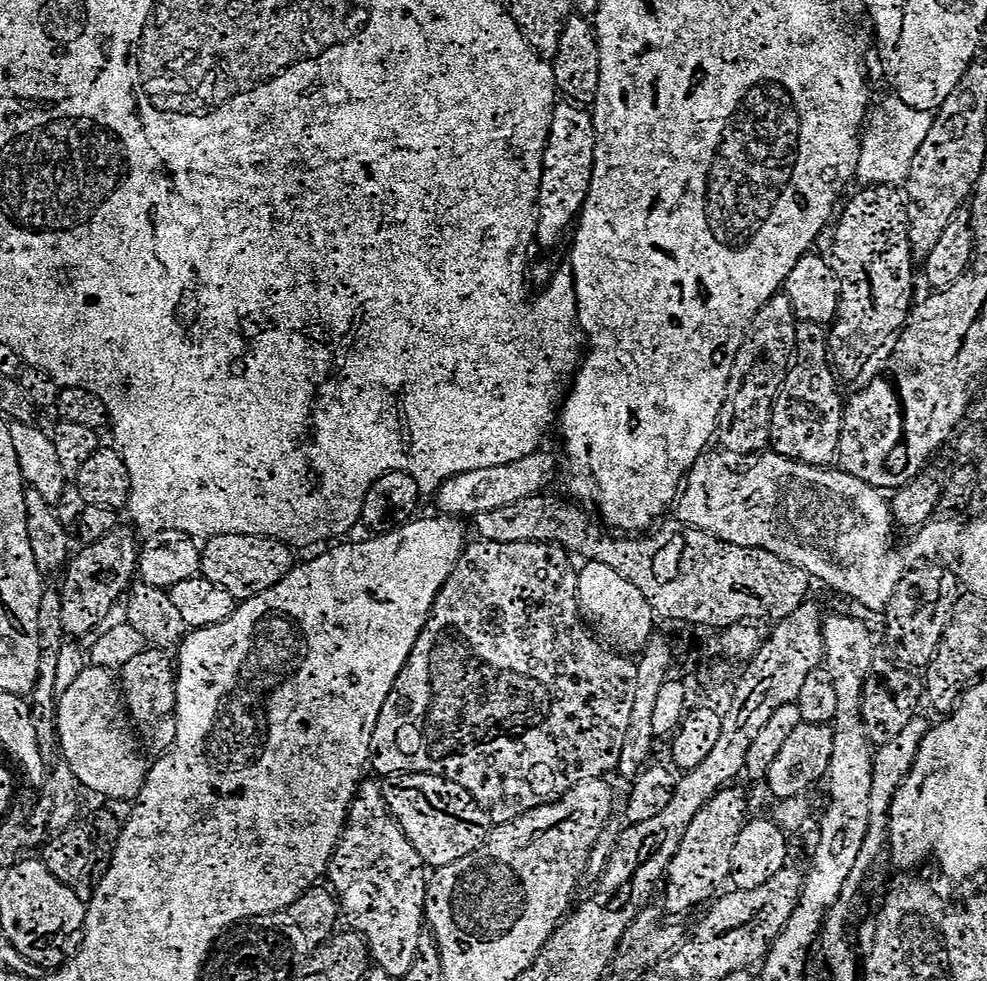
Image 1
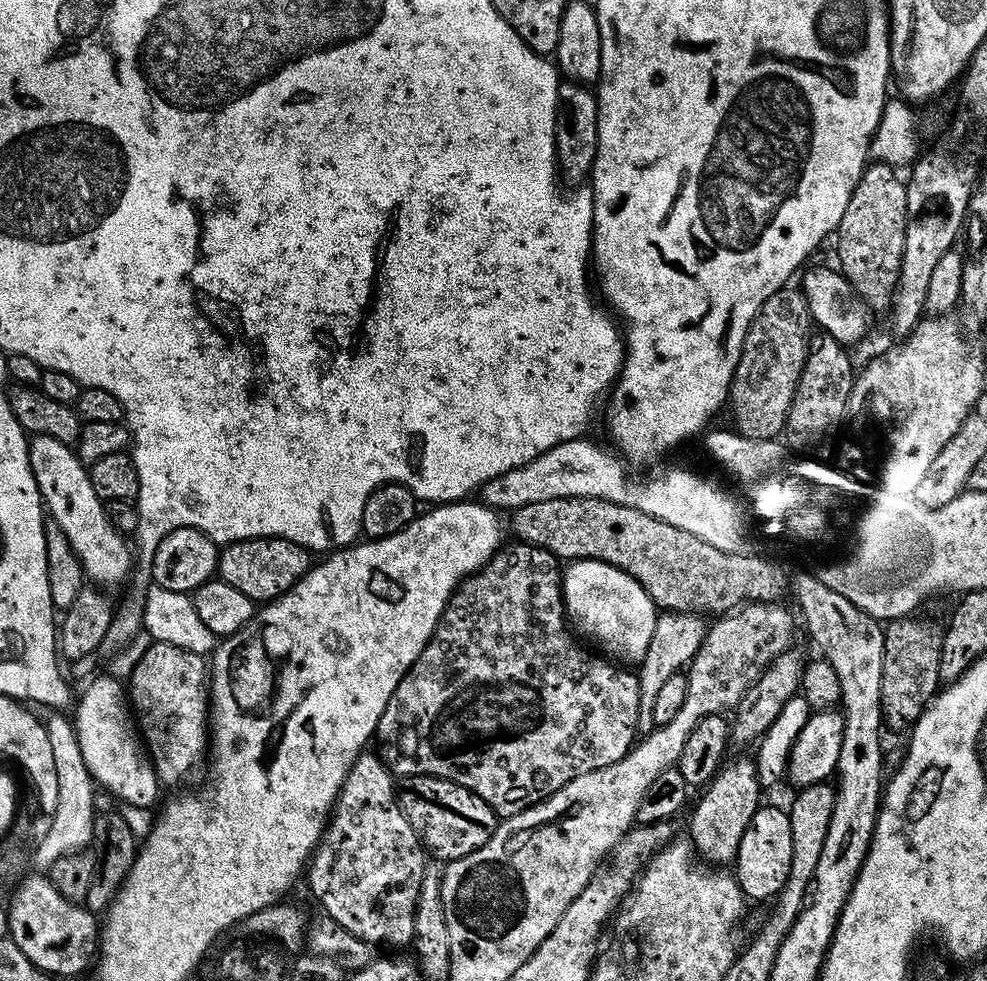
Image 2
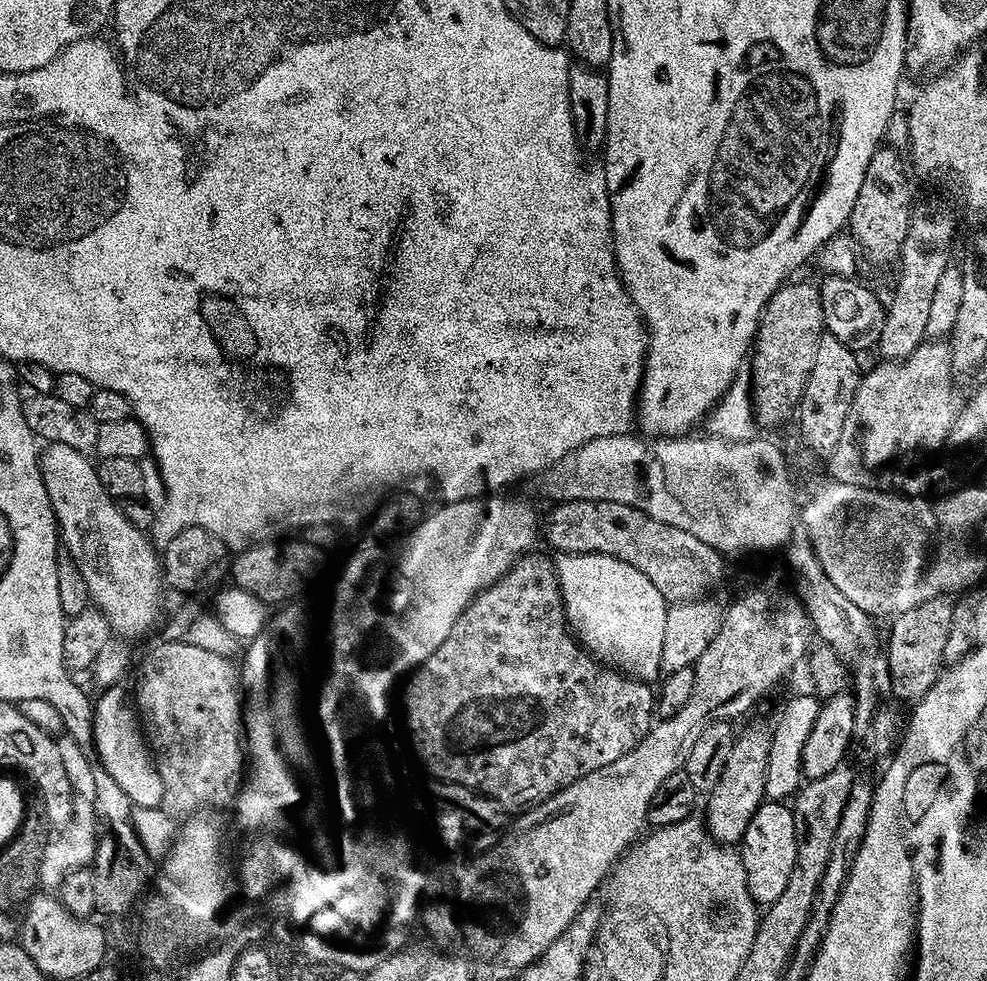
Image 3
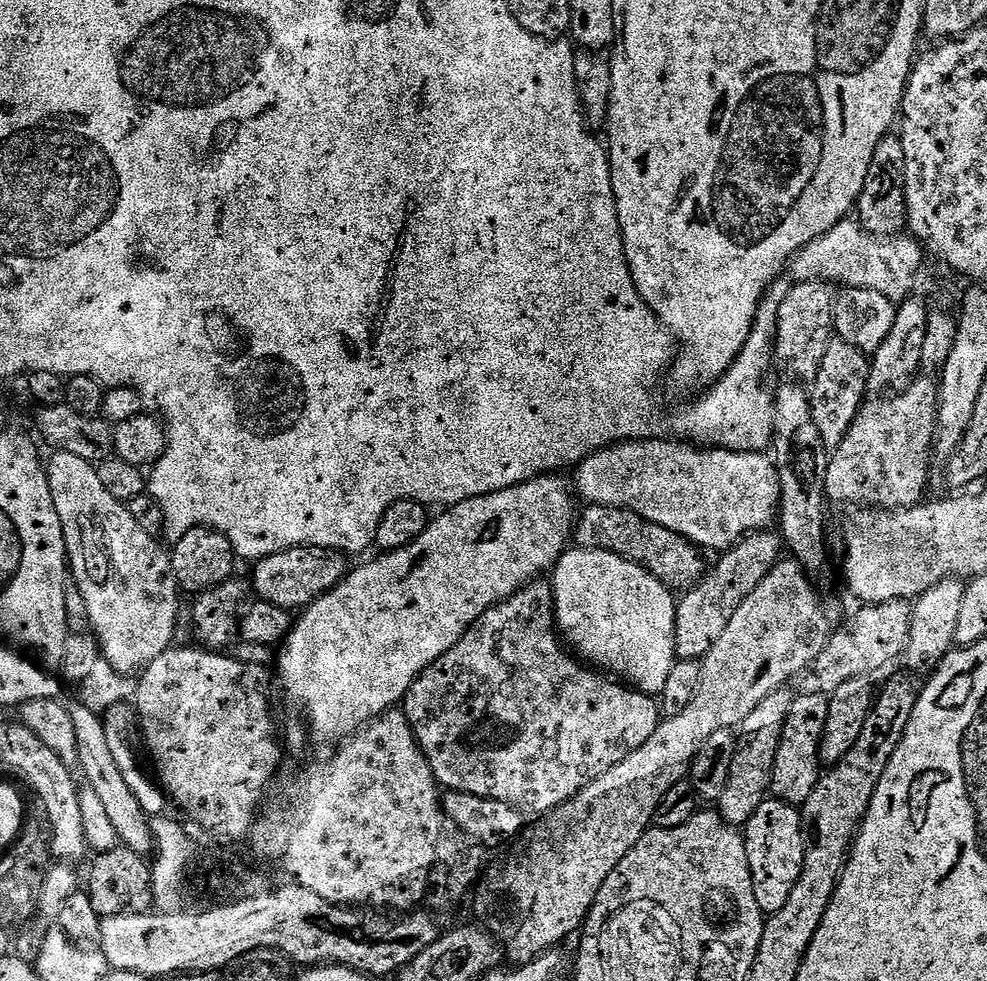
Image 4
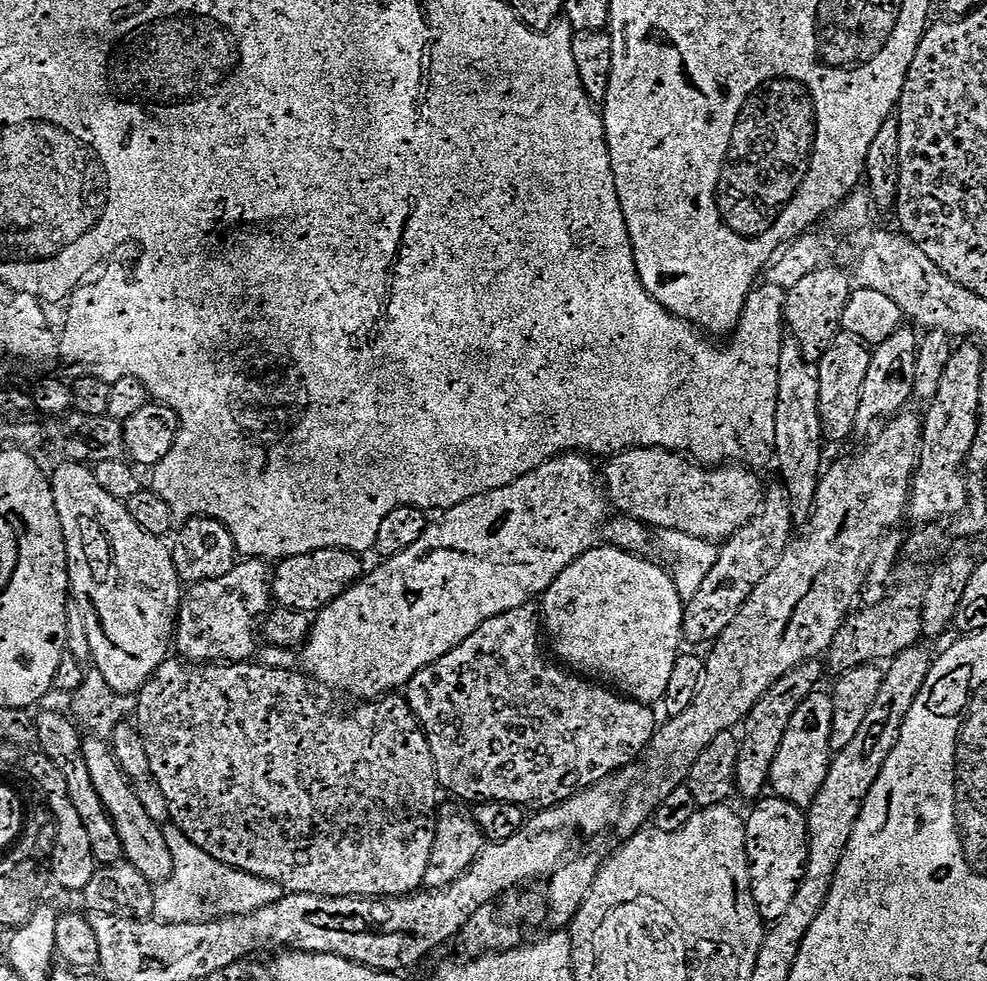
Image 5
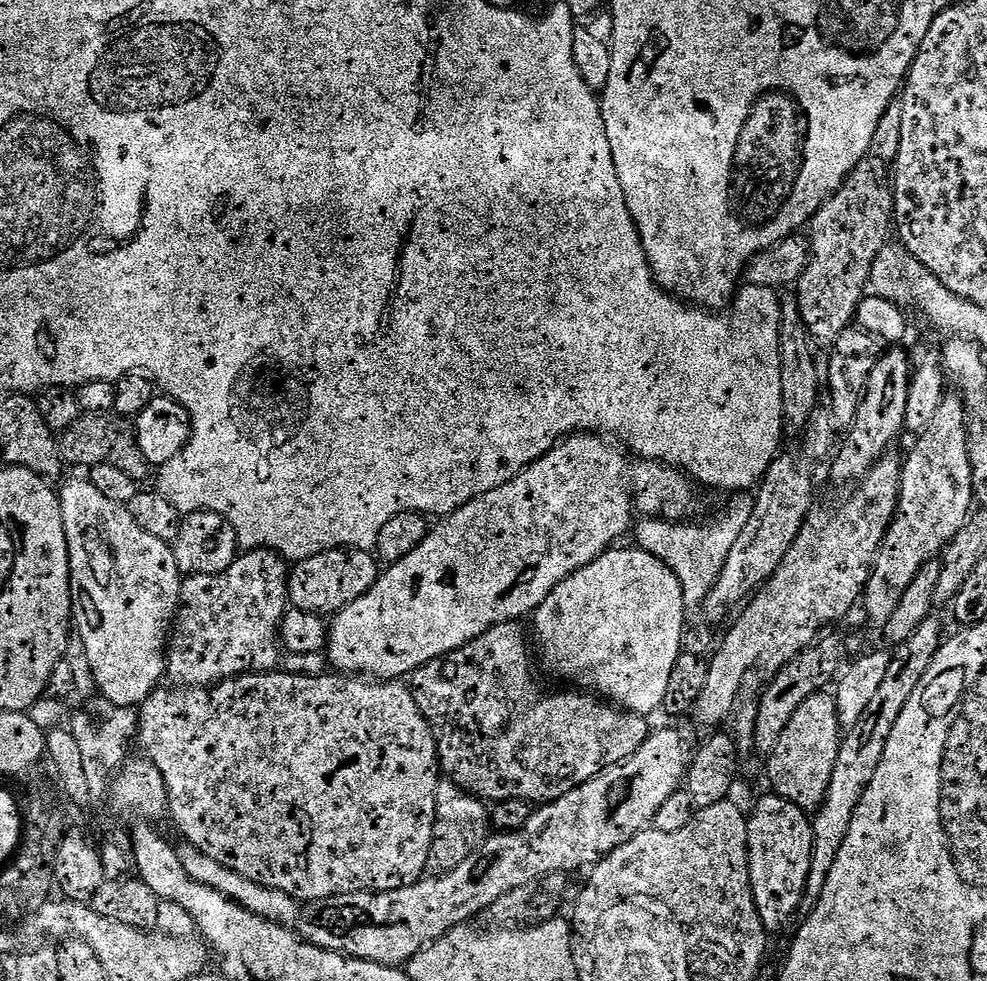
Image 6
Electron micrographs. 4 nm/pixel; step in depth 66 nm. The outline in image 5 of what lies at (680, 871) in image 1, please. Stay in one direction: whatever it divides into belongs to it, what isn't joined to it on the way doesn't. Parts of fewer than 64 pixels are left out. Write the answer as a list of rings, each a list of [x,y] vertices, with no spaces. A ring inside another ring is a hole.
[[[819,659],[805,660],[796,668],[790,669],[751,710],[748,711],[743,721],[744,736],[739,737],[740,749],[738,750],[738,766],[736,767],[735,791],[751,798],[760,798],[765,795],[770,781],[768,775],[772,769],[774,758],[778,754],[778,746],[782,746],[782,738],[790,726],[790,718],[794,718],[794,710],[798,710],[801,700],[805,700],[812,692],[821,687],[820,679],[826,675],[826,668]],[[820,664],[821,665],[820,665]],[[765,788],[765,792],[764,792]]]

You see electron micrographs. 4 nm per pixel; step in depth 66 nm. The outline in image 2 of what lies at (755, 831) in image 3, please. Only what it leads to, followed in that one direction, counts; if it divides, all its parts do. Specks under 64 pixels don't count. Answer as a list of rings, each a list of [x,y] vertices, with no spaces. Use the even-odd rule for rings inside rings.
[[[761,806],[758,814],[754,814],[754,822],[750,822],[746,830],[746,838],[742,838],[740,853],[734,861],[734,874],[740,881],[745,897],[749,901],[775,901],[790,878],[790,866],[793,862],[794,830],[791,815],[785,809],[783,812],[780,808]]]

